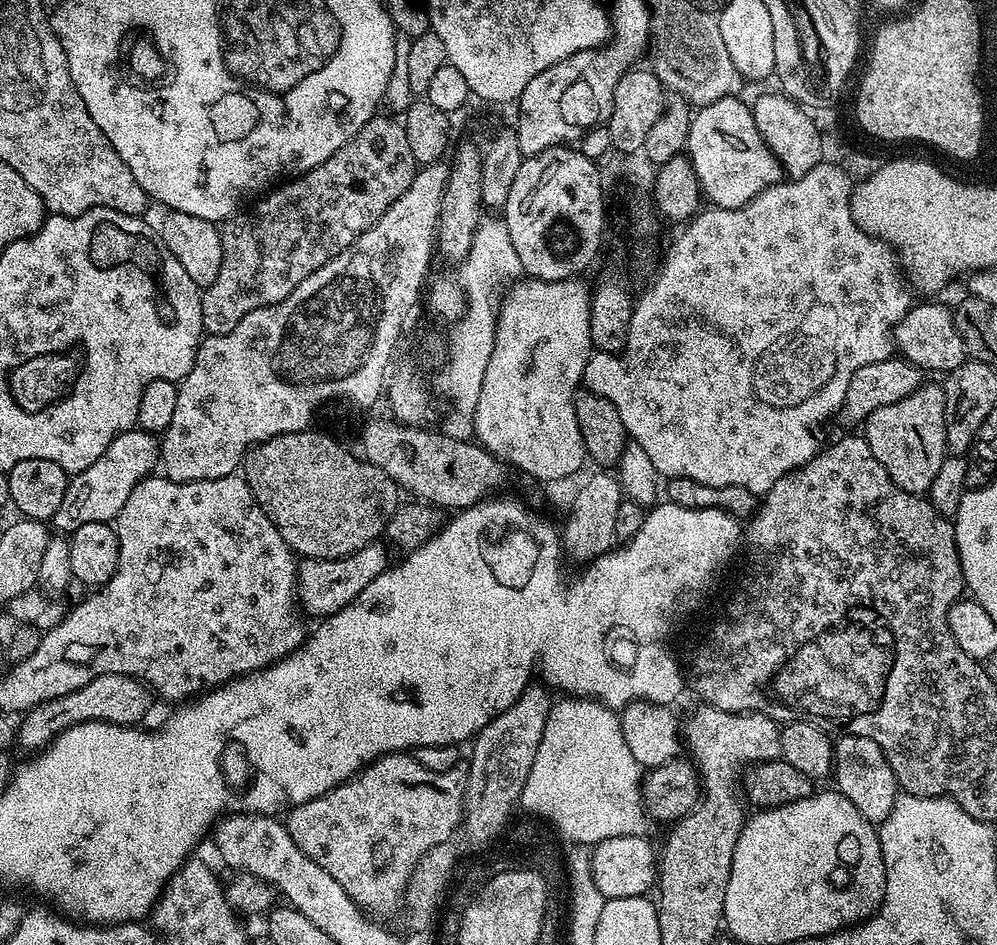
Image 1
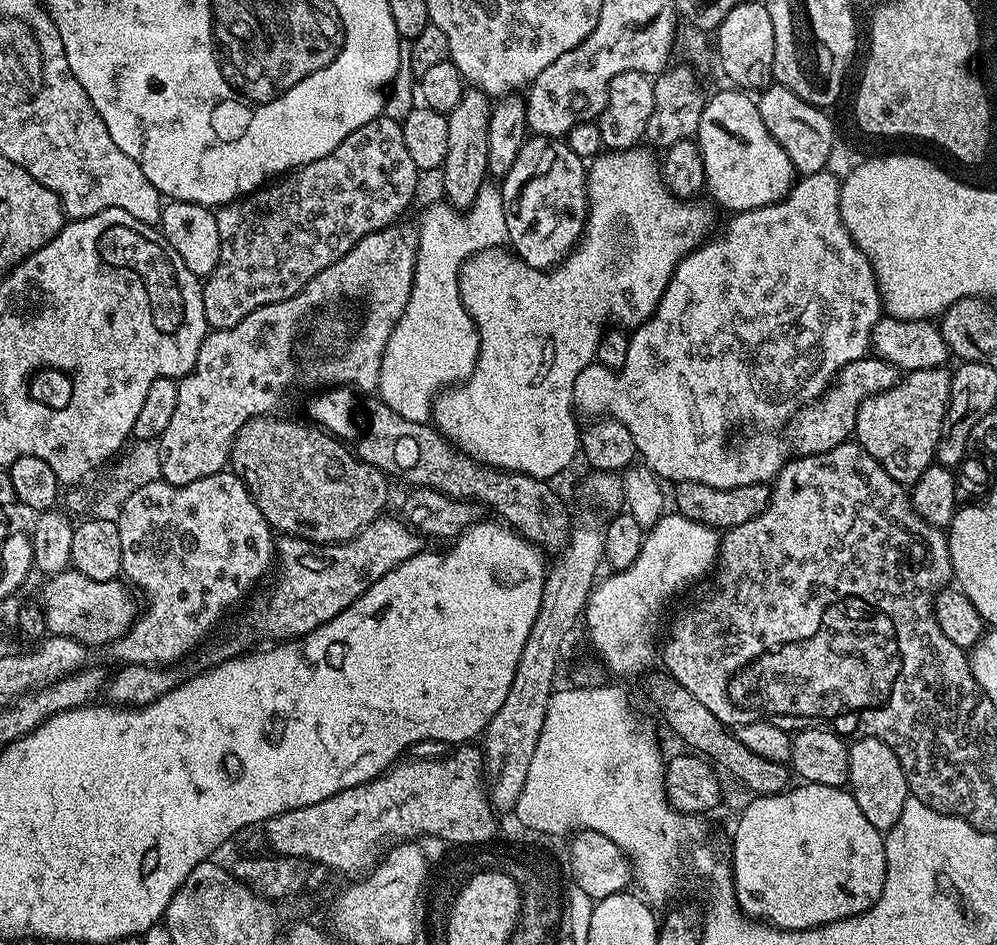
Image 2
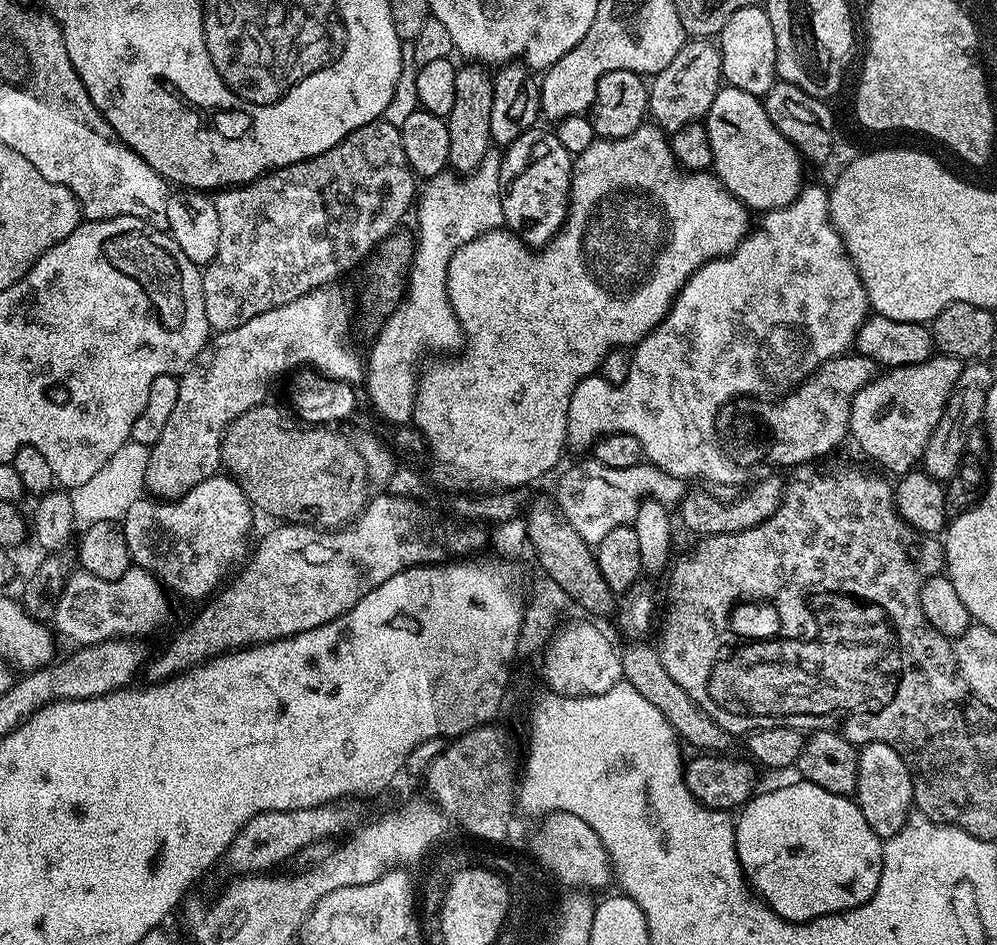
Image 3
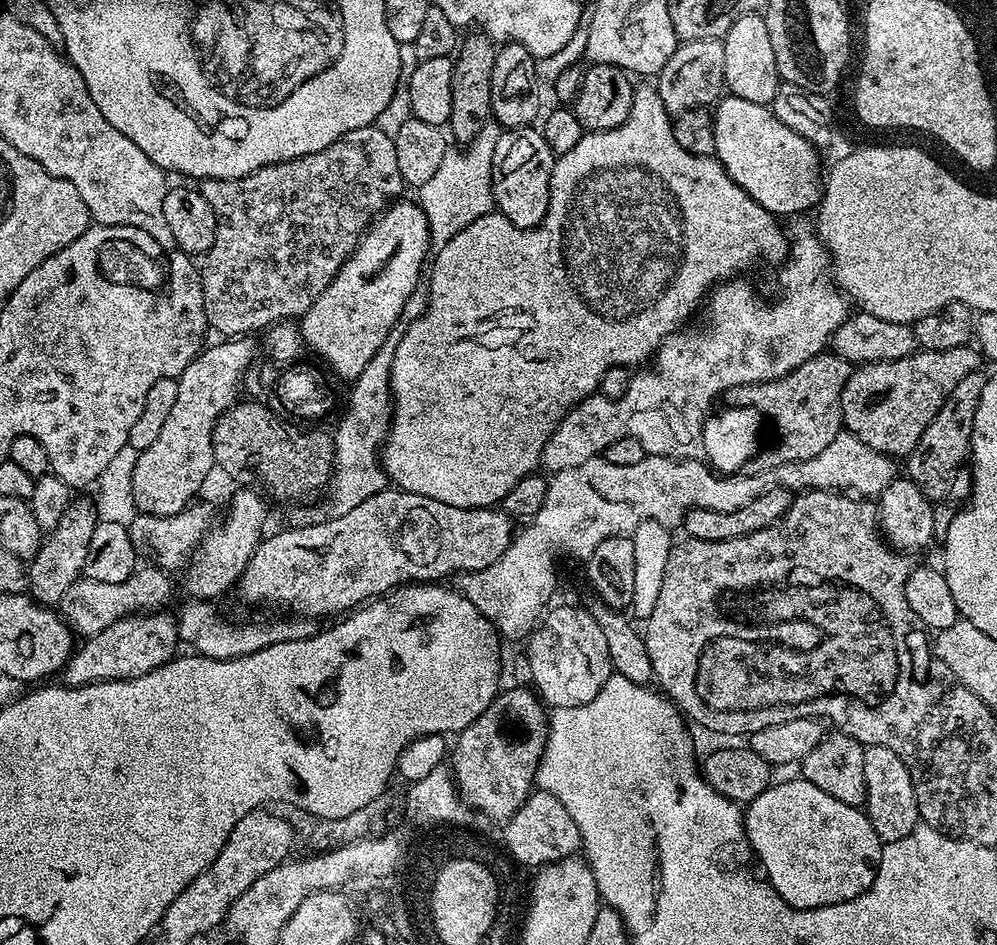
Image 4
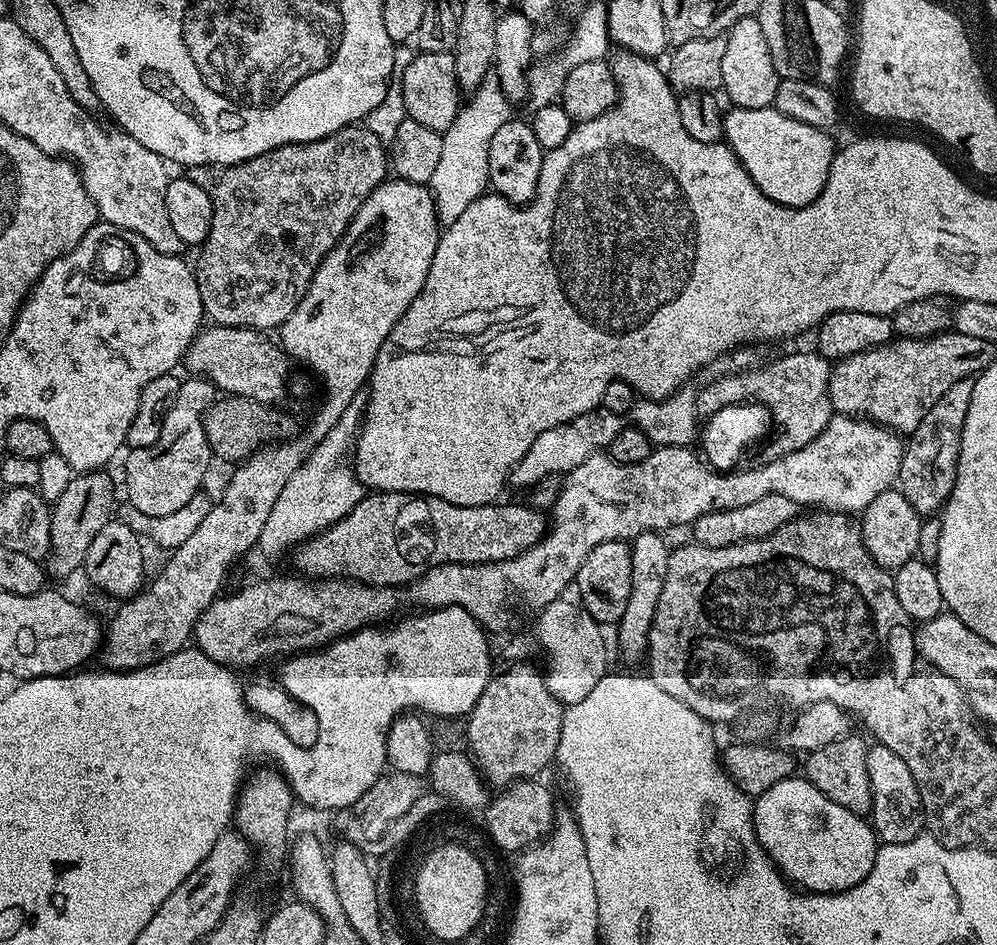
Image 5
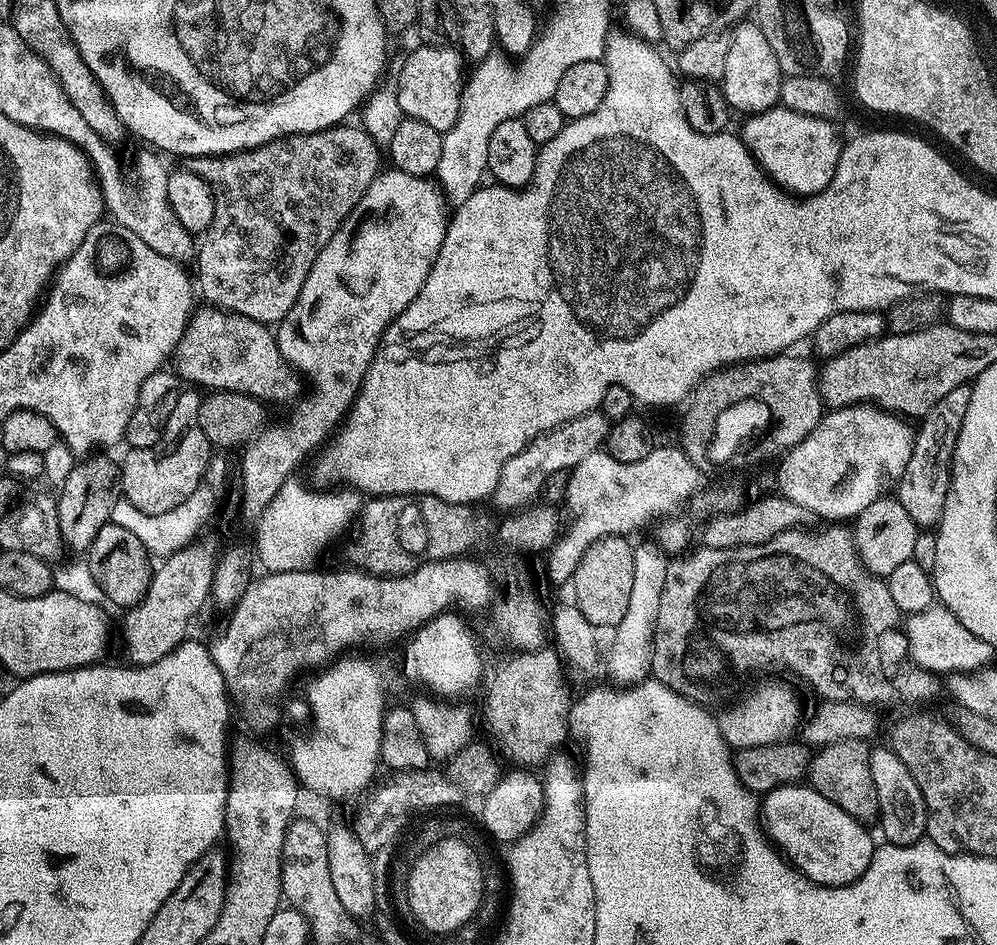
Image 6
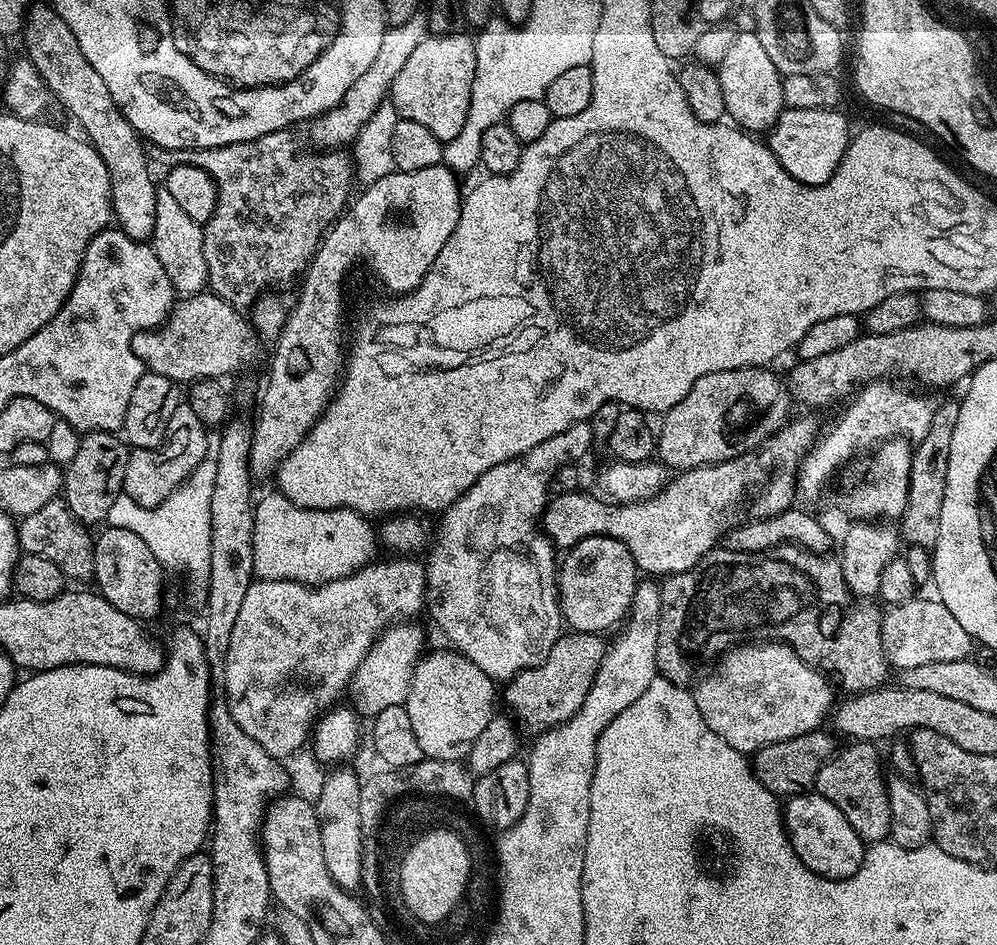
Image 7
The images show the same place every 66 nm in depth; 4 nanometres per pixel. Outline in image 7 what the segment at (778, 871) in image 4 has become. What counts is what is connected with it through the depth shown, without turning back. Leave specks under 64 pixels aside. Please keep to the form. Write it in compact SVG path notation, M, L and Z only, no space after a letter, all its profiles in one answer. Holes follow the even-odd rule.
M808 790L796 795L800 796L783 805L782 815L784 827L788 829L788 837L792 839L798 858L802 858L810 871L825 876L827 880L845 880L846 877L853 876L862 866L866 844L854 826L846 822L846 814L842 814L834 802L815 791Z

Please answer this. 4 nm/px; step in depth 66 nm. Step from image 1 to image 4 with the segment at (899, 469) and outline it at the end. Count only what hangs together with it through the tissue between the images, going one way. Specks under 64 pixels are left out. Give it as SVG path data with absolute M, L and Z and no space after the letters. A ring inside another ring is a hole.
M963 344L941 352L917 350L906 358L880 360L877 364L863 363L853 371L842 390L843 427L886 456L906 458L914 446L918 446L922 430L930 426L950 390L954 390L966 374L981 371L980 360L981 353L975 347Z

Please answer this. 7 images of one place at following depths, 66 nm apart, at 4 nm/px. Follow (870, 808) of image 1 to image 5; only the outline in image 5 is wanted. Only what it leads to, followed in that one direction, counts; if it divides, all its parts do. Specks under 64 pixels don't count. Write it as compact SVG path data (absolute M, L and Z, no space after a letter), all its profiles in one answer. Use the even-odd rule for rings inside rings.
M873 743L868 750L866 766L870 770L870 790L872 791L872 811L870 823L879 839L886 844L901 844L918 838L925 831L922 798L914 782L914 774L906 767L906 762L890 750L890 746Z

